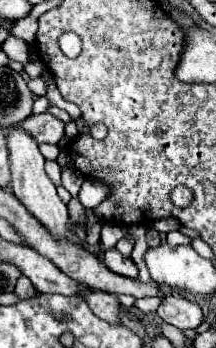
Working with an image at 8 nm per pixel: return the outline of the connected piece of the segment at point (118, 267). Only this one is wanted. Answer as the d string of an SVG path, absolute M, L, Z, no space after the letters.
M117 249L105 251L103 263L105 263L111 271L115 271L115 273L119 273L119 275L123 275L123 277L137 279L137 275L139 275L139 269L137 269L137 265L133 263L133 259L131 259L131 257L123 257Z

